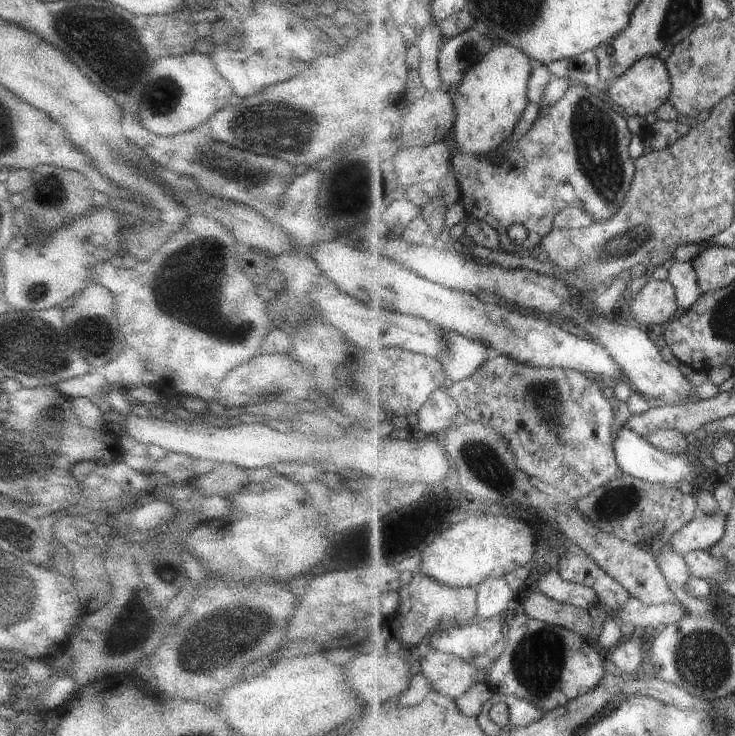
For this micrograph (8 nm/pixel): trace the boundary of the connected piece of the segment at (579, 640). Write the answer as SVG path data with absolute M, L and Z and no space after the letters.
M525 612L510 619L509 626L504 651L488 669L487 683L495 693L513 695L528 700L551 712L553 709L565 706L570 700L592 691L606 675L605 668L603 668L604 655L578 632L534 619Z

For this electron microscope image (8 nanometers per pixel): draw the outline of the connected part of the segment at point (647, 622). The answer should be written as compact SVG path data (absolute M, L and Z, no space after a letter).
M632 596L622 609L616 611L616 614L621 620L633 624L635 628L653 627L655 629L659 624L669 626L680 621L686 616L686 608L679 599L668 603L650 605L639 600L636 596Z

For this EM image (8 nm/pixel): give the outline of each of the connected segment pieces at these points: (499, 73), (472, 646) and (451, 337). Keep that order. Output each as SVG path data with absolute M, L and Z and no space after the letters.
M504 42L495 45L458 84L455 93L457 122L452 142L468 156L486 156L510 139L529 106L528 82L533 74L530 56Z
M493 617L488 619L479 618L474 622L463 626L450 626L435 631L430 638L429 645L433 649L437 649L446 653L454 654L459 658L465 659L470 663L473 662L474 656L479 656L483 652L487 652L489 648L493 648L503 636L503 617Z
M443 329L448 344L446 358L441 361L446 377L452 382L467 379L483 366L483 350L487 349L479 341L474 341L461 333Z

